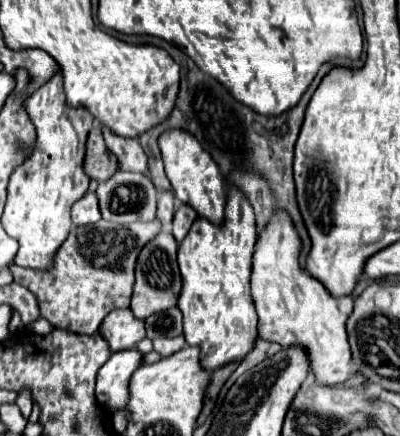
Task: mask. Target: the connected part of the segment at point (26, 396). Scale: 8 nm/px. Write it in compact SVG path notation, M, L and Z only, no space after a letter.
M22 390L19 393L19 396L17 396L17 406L19 406L22 416L28 419L33 407L31 393L29 390Z

